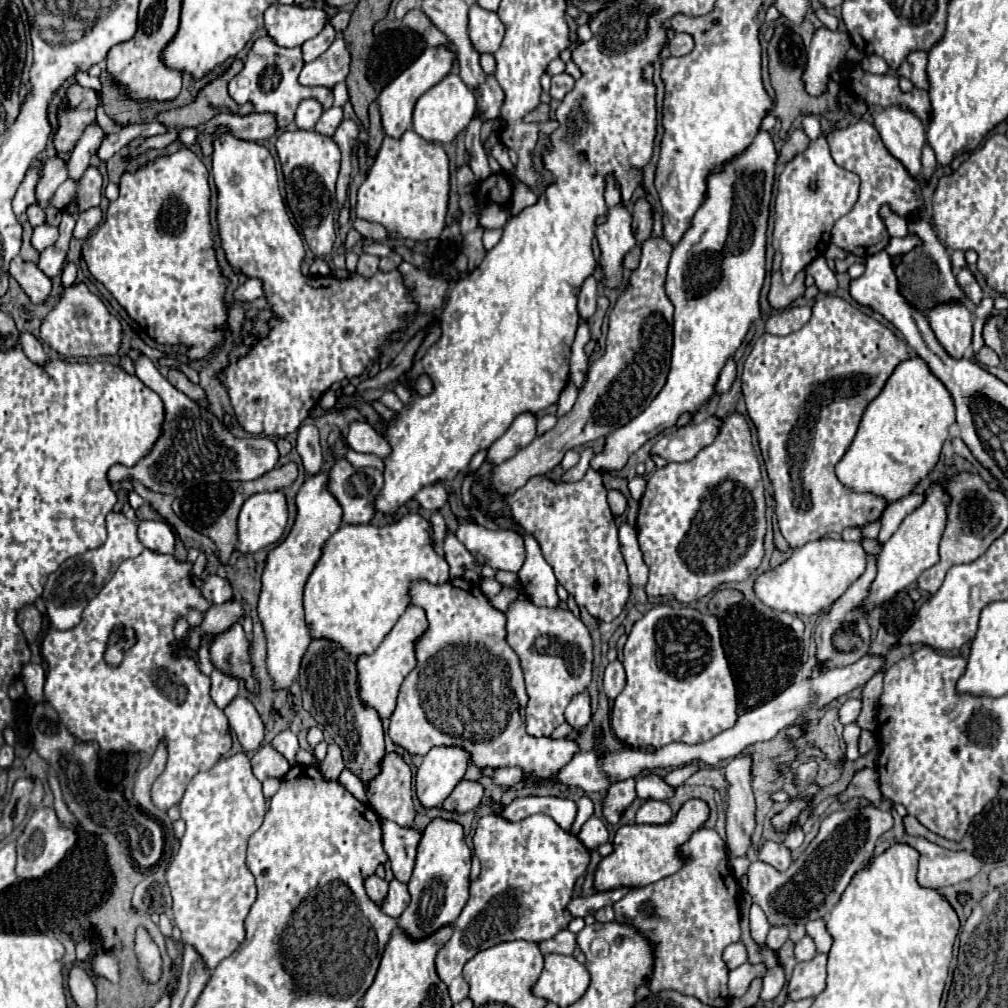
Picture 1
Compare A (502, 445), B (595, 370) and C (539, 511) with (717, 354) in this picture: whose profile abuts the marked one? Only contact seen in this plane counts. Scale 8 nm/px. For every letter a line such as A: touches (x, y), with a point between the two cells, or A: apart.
A: apart
B: touches (671, 348)
C: touches (596, 468)

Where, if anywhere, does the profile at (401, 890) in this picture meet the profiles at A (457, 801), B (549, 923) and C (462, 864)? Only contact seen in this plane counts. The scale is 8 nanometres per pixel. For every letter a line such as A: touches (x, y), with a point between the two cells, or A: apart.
A: apart
B: apart
C: touches (408, 901)

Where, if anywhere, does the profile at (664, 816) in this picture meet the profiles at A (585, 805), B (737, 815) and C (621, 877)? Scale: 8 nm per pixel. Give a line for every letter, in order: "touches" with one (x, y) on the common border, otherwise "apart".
A: apart
B: apart
C: touches (652, 823)

